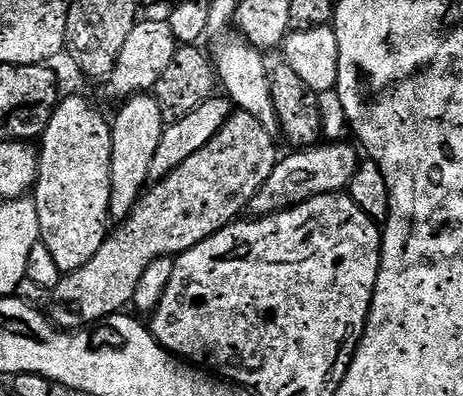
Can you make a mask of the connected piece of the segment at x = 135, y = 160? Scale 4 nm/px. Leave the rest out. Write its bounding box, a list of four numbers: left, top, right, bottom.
[108,94,164,222]

